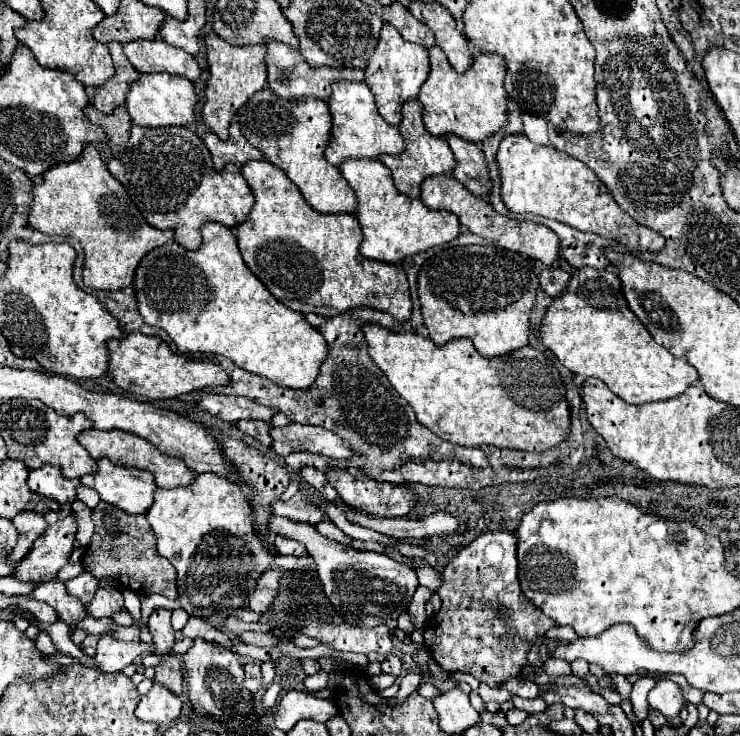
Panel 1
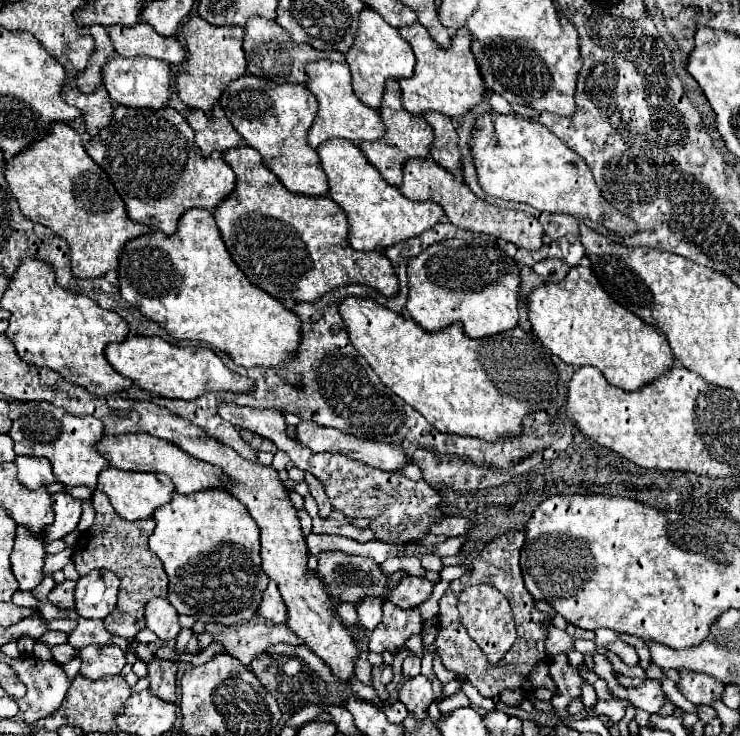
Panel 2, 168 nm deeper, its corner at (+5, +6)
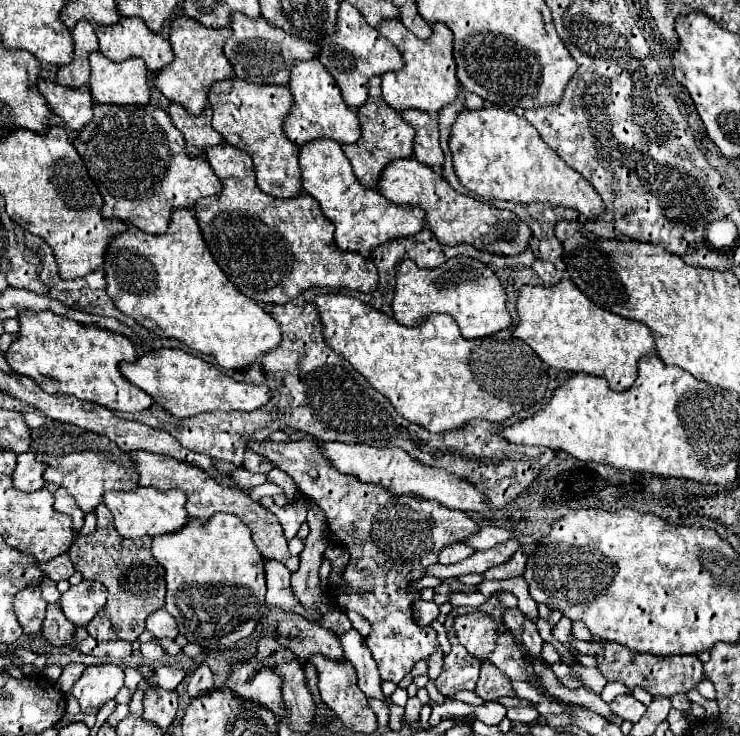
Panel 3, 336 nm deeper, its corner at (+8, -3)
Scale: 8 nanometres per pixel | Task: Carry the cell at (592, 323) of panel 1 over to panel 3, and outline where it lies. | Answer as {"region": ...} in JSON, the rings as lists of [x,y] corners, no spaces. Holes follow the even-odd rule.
{"region":[[[562,279],[560,283],[556,283],[552,287],[524,285],[518,293],[520,295],[518,295],[516,311],[518,311],[518,317],[520,317],[520,323],[514,329],[514,337],[528,343],[534,349],[534,353],[548,367],[562,369],[562,371],[572,371],[572,373],[584,371],[584,373],[590,373],[590,375],[598,375],[598,377],[604,377],[608,381],[610,389],[626,391],[636,381],[638,361],[642,357],[648,357],[648,355],[658,355],[656,353],[656,341],[654,341],[654,337],[652,337],[652,333],[648,331],[646,325],[642,325],[638,321],[624,319],[620,315],[614,315],[610,311],[604,311],[604,309],[596,307],[584,293],[578,291],[576,283],[572,283],[572,279]]]}

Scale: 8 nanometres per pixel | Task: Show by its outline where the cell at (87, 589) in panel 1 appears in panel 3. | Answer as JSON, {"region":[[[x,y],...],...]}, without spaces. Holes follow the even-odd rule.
{"region":[[[50,603],[46,607],[46,619],[42,623],[42,633],[52,645],[66,647],[72,641],[74,629],[76,627],[64,617],[64,611],[60,611],[60,603]]]}

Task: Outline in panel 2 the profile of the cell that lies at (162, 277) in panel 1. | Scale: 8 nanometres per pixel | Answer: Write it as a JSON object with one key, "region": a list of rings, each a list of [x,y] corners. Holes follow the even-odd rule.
{"region":[[[189,208],[173,236],[151,230],[129,240],[119,256],[119,292],[175,340],[195,340],[225,352],[239,366],[283,366],[299,346],[299,318],[253,286],[223,246],[213,214]]]}

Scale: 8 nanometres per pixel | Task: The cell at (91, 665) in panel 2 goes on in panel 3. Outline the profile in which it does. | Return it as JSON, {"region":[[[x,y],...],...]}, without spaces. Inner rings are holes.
{"region":[[[88,665],[74,683],[72,695],[78,699],[82,713],[96,713],[108,699],[116,697],[124,685],[124,671],[118,665]]]}

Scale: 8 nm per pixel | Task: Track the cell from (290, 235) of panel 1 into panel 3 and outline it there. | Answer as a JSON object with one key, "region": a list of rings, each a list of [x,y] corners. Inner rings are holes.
{"region":[[[228,143],[210,147],[206,157],[224,189],[216,197],[200,199],[194,213],[212,257],[246,297],[276,305],[300,297],[310,287],[376,291],[380,275],[374,261],[336,247],[334,223],[322,215],[314,197],[276,199],[266,195],[256,185],[250,155]]]}

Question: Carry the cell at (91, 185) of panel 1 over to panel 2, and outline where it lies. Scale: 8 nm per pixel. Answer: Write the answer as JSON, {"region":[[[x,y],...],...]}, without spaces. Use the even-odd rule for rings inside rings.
{"region":[[[63,122],[53,124],[47,136],[7,160],[5,180],[23,216],[67,240],[71,272],[77,278],[97,278],[115,270],[123,244],[151,232],[149,226],[127,218],[107,174],[87,156],[79,134]]]}

